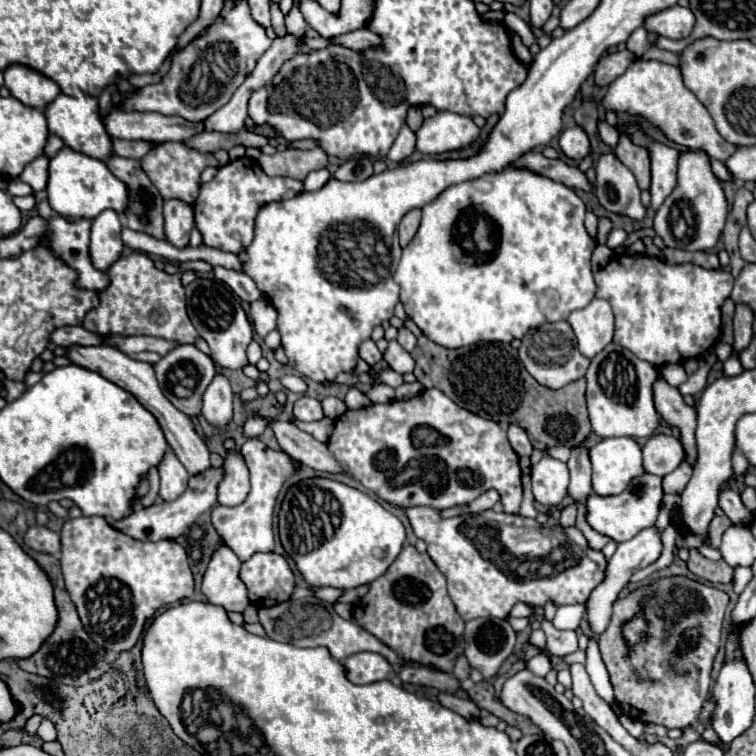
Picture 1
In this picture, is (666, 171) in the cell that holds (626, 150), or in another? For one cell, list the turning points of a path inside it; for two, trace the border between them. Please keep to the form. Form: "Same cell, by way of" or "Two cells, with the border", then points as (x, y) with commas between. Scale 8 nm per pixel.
Two cells, with the border (625, 133), (636, 144), (639, 144), (640, 146), (647, 146), (649, 148), (651, 160), (651, 186), (649, 190)

